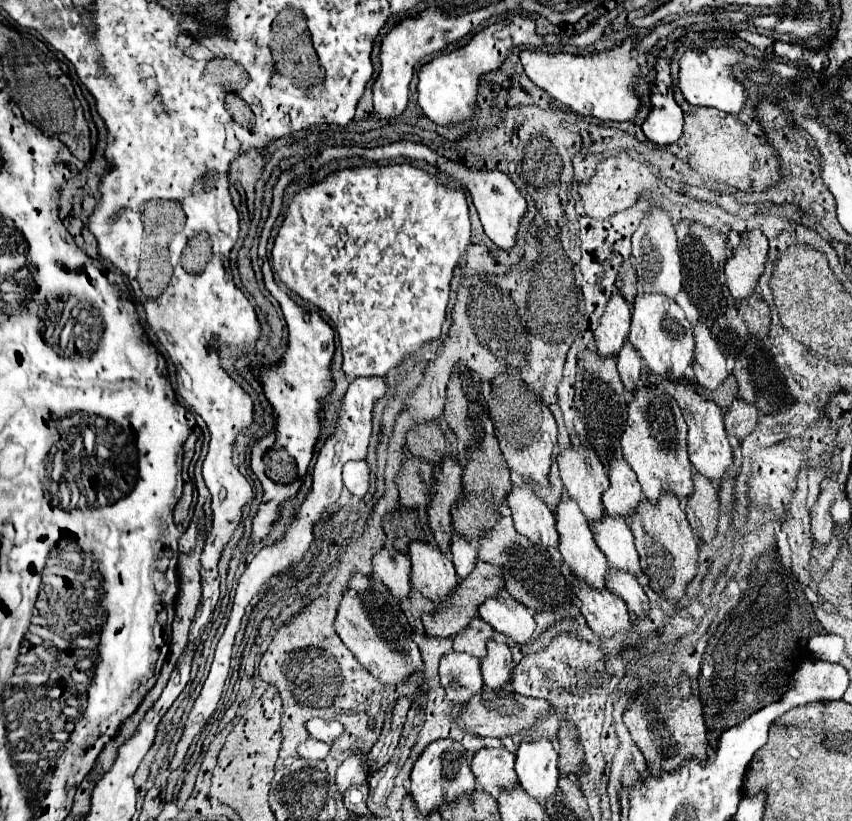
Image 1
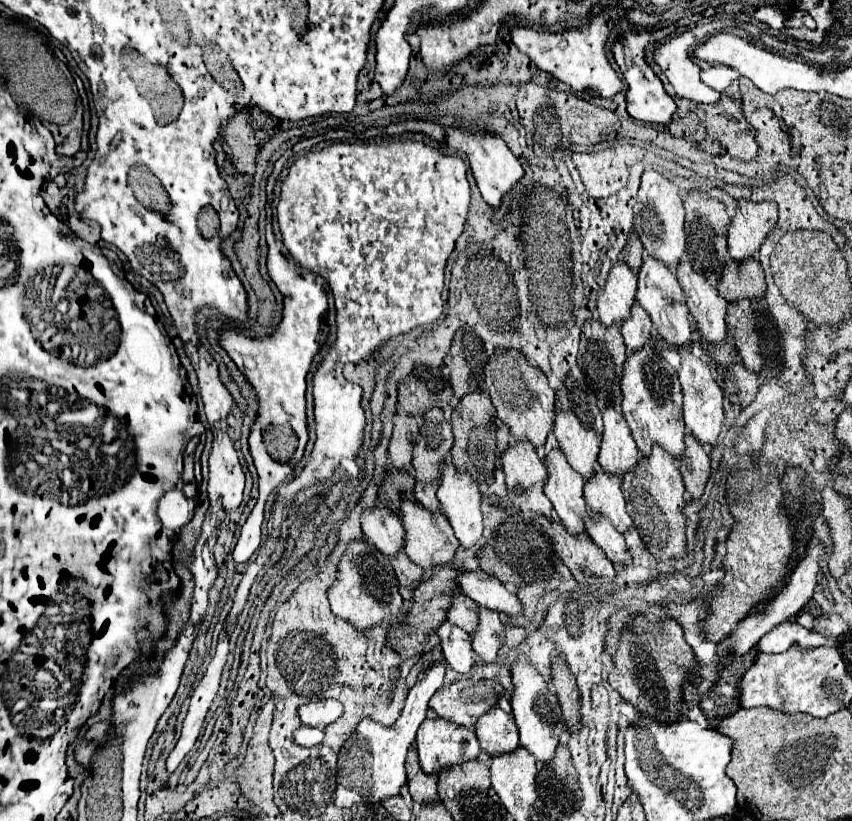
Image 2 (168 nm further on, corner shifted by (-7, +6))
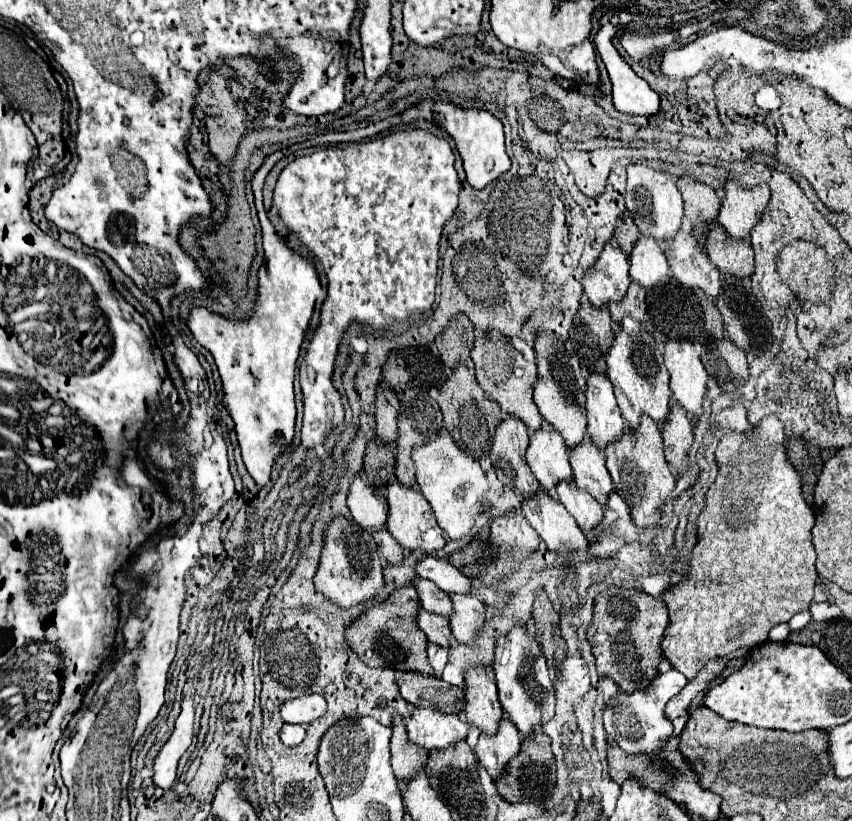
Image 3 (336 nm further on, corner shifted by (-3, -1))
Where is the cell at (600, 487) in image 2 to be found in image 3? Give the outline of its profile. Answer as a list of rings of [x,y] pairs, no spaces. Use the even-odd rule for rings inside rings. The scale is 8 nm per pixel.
[[[585,436],[585,442],[571,450],[571,468],[573,480],[579,488],[587,490],[599,504],[605,504],[609,492],[613,490],[611,476],[605,468],[605,454],[593,446],[593,440]]]

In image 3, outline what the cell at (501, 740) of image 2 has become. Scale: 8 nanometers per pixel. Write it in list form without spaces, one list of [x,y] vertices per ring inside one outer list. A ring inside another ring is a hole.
[[[485,666],[465,670],[465,700],[467,722],[475,724],[483,732],[495,734],[503,710],[497,698],[495,678]]]

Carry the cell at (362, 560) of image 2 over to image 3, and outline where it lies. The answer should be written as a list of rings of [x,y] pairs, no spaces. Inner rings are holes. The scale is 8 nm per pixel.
[[[349,514],[335,516],[323,532],[323,550],[321,562],[315,572],[315,588],[331,598],[337,606],[349,608],[363,604],[369,598],[377,598],[377,592],[383,592],[383,566],[377,556],[377,544],[367,530],[361,530]]]

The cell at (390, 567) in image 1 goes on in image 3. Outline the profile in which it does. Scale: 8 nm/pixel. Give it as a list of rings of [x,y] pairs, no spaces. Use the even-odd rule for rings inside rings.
[[[361,474],[353,476],[353,482],[351,482],[349,494],[347,494],[347,506],[353,514],[353,520],[359,526],[363,526],[367,530],[385,526],[385,520],[387,520],[385,494],[383,494],[383,490],[367,484],[365,476],[361,476]]]

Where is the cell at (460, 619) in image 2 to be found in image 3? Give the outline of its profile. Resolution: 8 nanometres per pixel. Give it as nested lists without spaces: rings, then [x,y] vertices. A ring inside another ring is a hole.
[[[413,578],[413,588],[419,594],[419,602],[425,610],[441,614],[441,616],[449,616],[451,612],[451,600],[449,596],[439,590],[437,586],[433,586],[433,582],[423,580],[423,578]]]

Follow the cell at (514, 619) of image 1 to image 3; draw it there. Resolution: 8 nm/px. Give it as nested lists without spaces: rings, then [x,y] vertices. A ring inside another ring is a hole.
[[[423,556],[421,560],[417,560],[415,570],[417,570],[417,576],[421,576],[425,580],[429,578],[431,582],[435,582],[447,594],[467,594],[467,592],[471,592],[469,578],[445,560],[439,560],[439,558],[433,558],[433,556]]]

